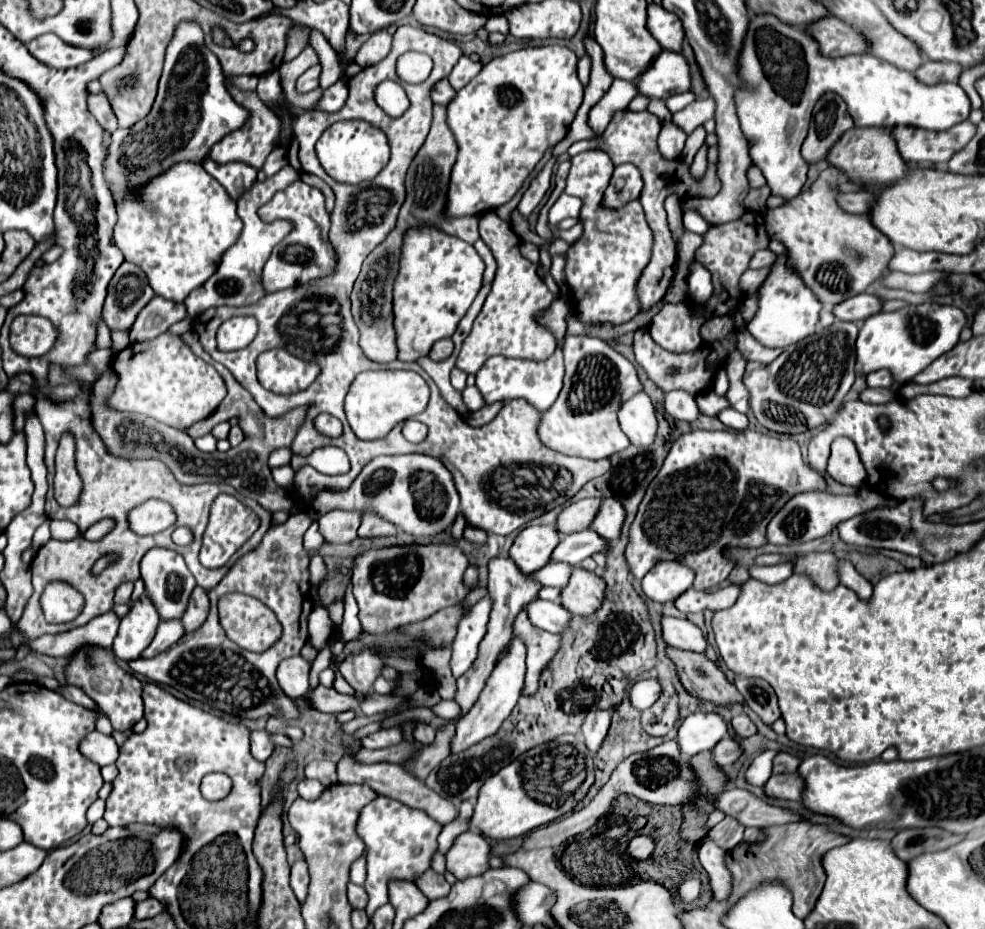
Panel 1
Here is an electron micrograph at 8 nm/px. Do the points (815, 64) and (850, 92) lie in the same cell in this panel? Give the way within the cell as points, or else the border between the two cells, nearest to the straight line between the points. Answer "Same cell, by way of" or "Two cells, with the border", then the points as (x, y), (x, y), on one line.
Same cell, by way of (831, 67), (837, 79), (853, 88)

